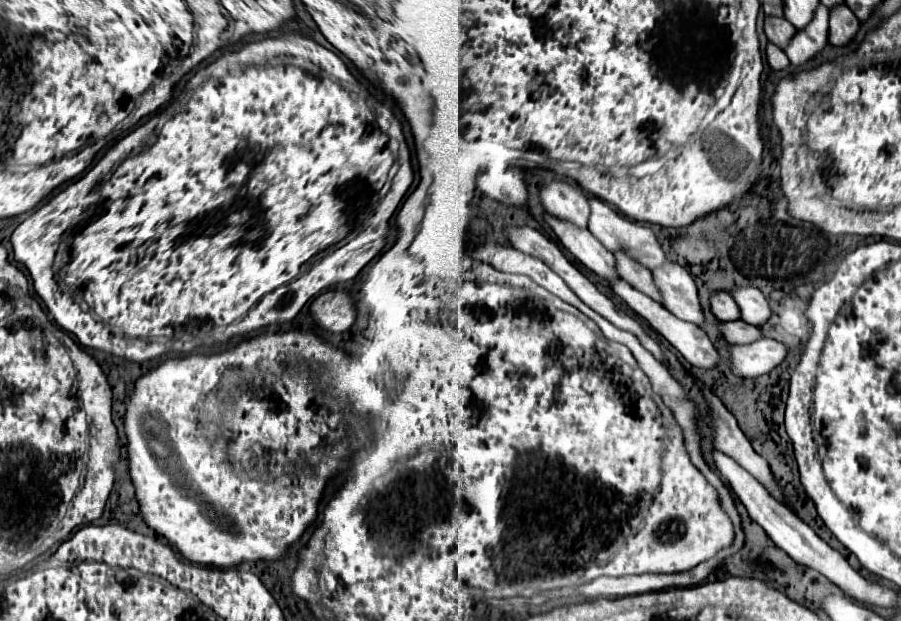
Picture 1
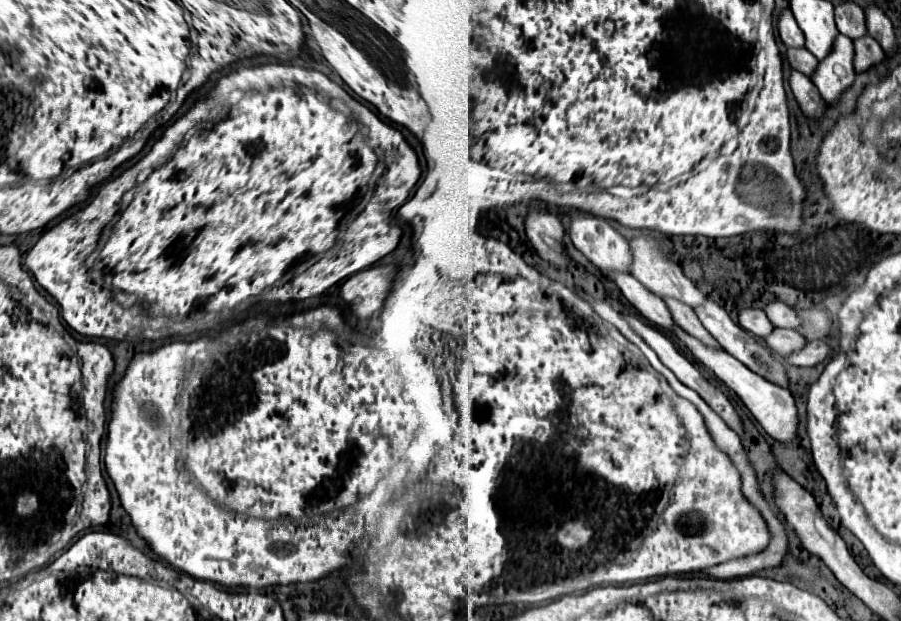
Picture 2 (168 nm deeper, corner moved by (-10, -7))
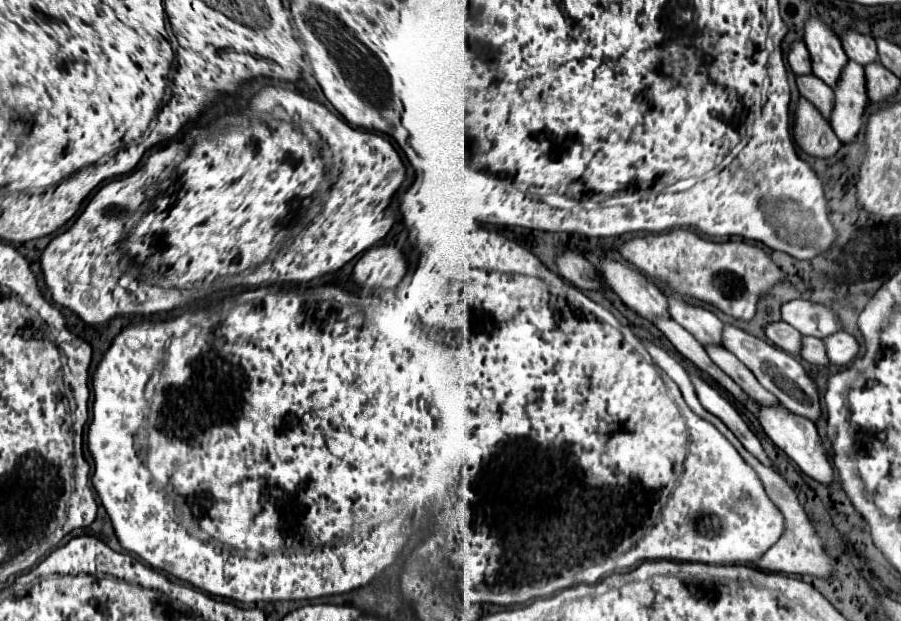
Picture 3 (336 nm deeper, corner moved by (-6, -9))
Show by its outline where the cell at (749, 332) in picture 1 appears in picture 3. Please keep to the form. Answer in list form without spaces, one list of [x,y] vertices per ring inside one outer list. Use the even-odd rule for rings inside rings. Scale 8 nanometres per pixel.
[[[801,337],[801,351],[799,357],[805,359],[807,363],[815,363],[815,365],[829,365],[825,351],[823,351],[823,343],[817,337]]]

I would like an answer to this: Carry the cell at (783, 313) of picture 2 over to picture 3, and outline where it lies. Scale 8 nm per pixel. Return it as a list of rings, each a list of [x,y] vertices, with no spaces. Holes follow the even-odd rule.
[[[803,299],[781,305],[781,319],[795,327],[801,335],[813,335],[819,339],[821,335],[829,335],[841,329],[837,315],[829,307]]]

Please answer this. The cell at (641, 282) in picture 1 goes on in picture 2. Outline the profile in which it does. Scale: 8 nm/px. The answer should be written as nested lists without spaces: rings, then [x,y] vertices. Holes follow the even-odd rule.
[[[665,299],[665,303],[669,305],[675,323],[677,323],[679,327],[683,327],[687,333],[691,333],[691,337],[695,335],[695,339],[699,339],[699,341],[701,341],[703,345],[707,345],[707,347],[723,349],[723,347],[711,337],[711,333],[707,333],[707,329],[703,329],[701,321],[695,317],[695,311],[693,311],[691,307],[687,307],[687,305],[679,303],[679,301],[673,301],[673,299]]]

